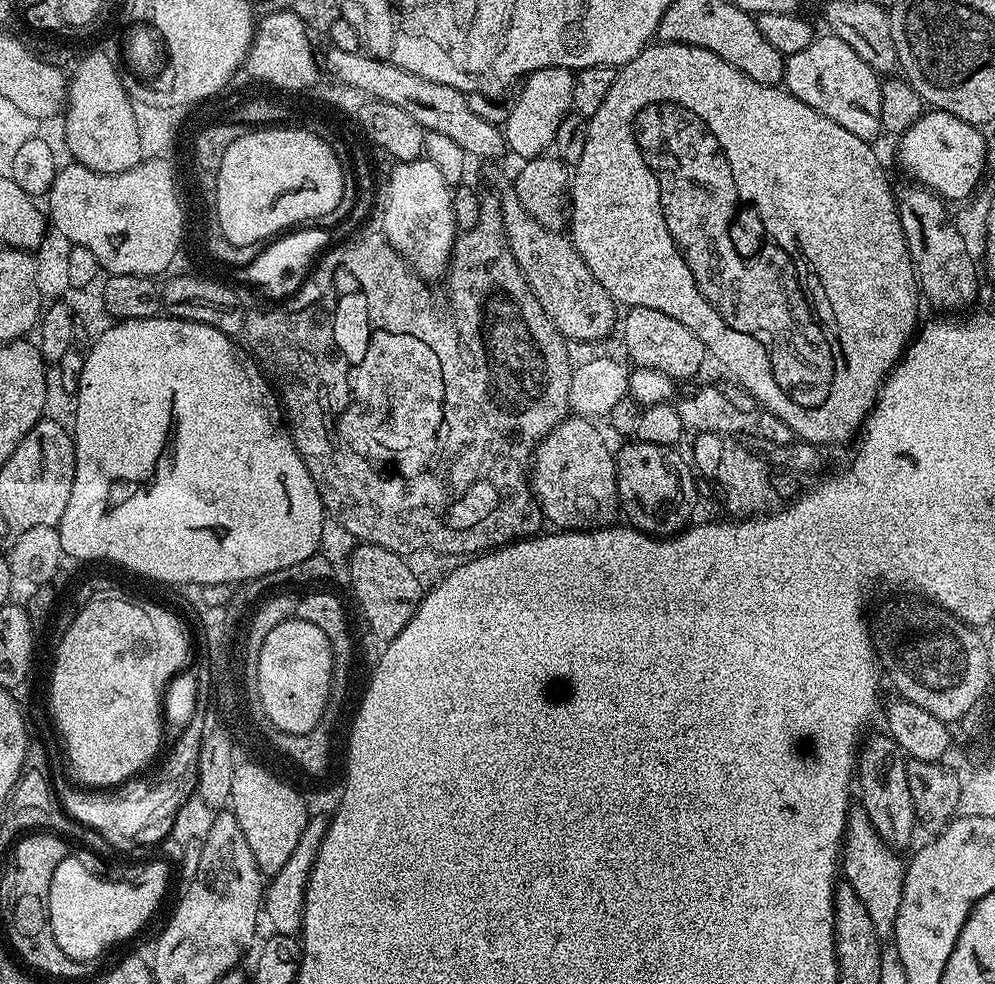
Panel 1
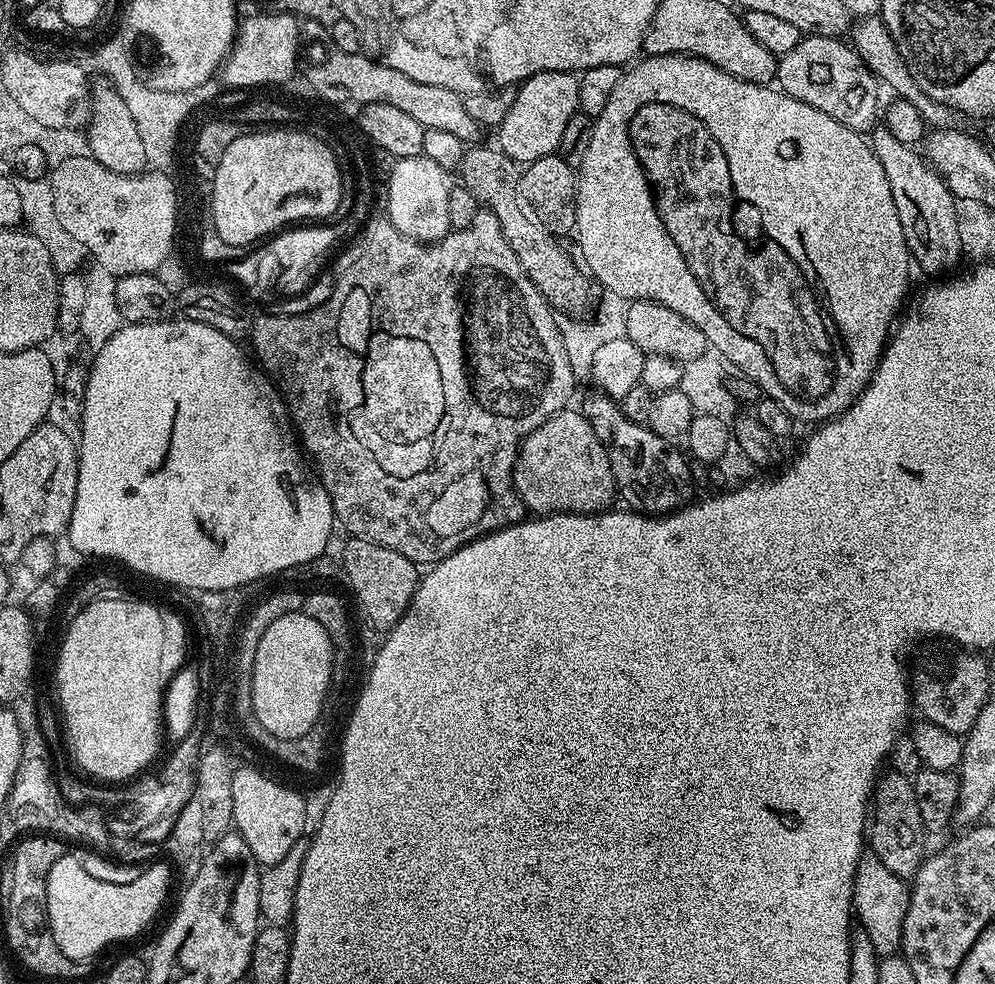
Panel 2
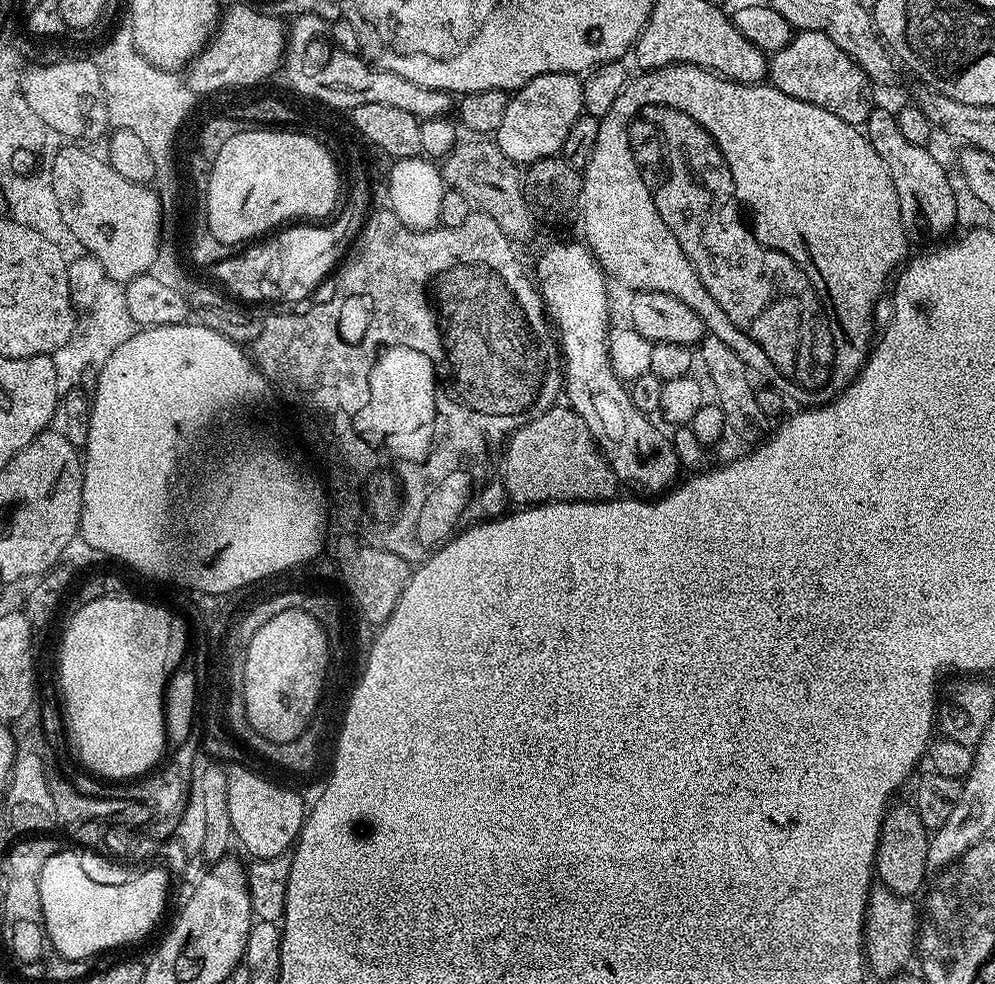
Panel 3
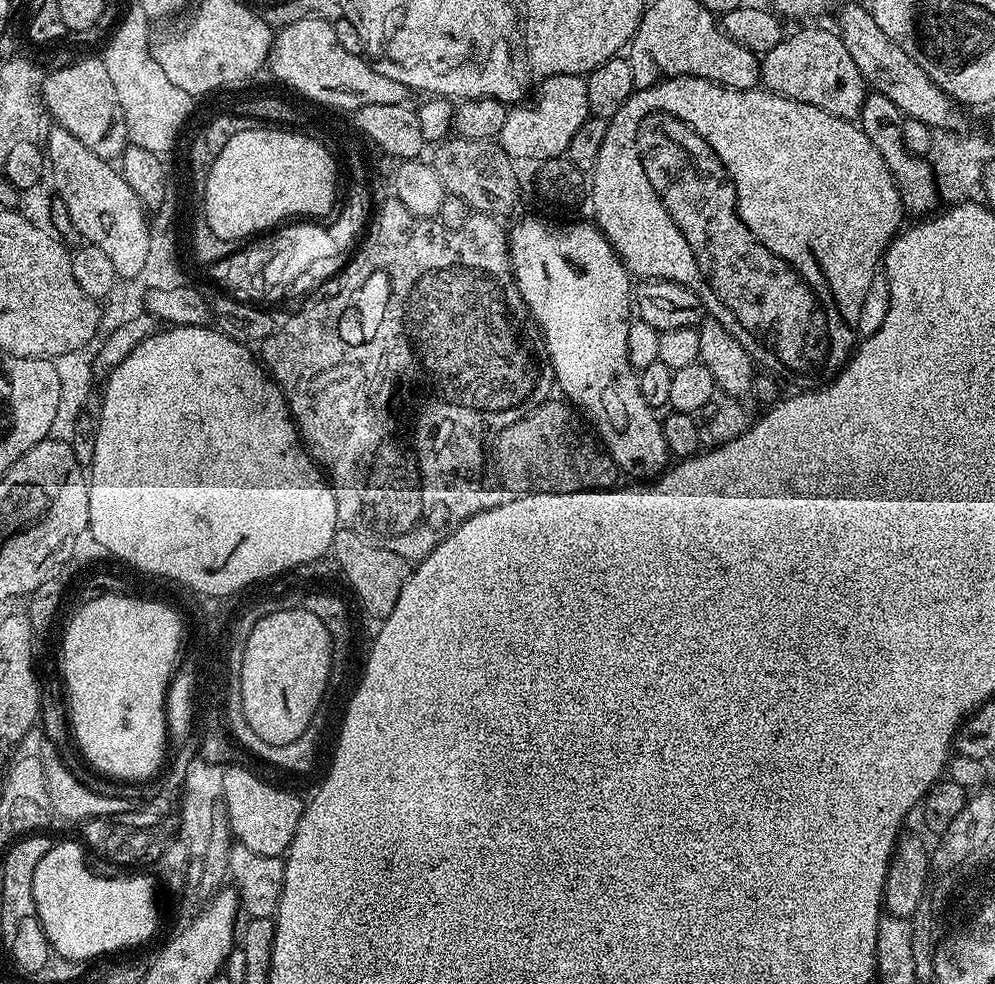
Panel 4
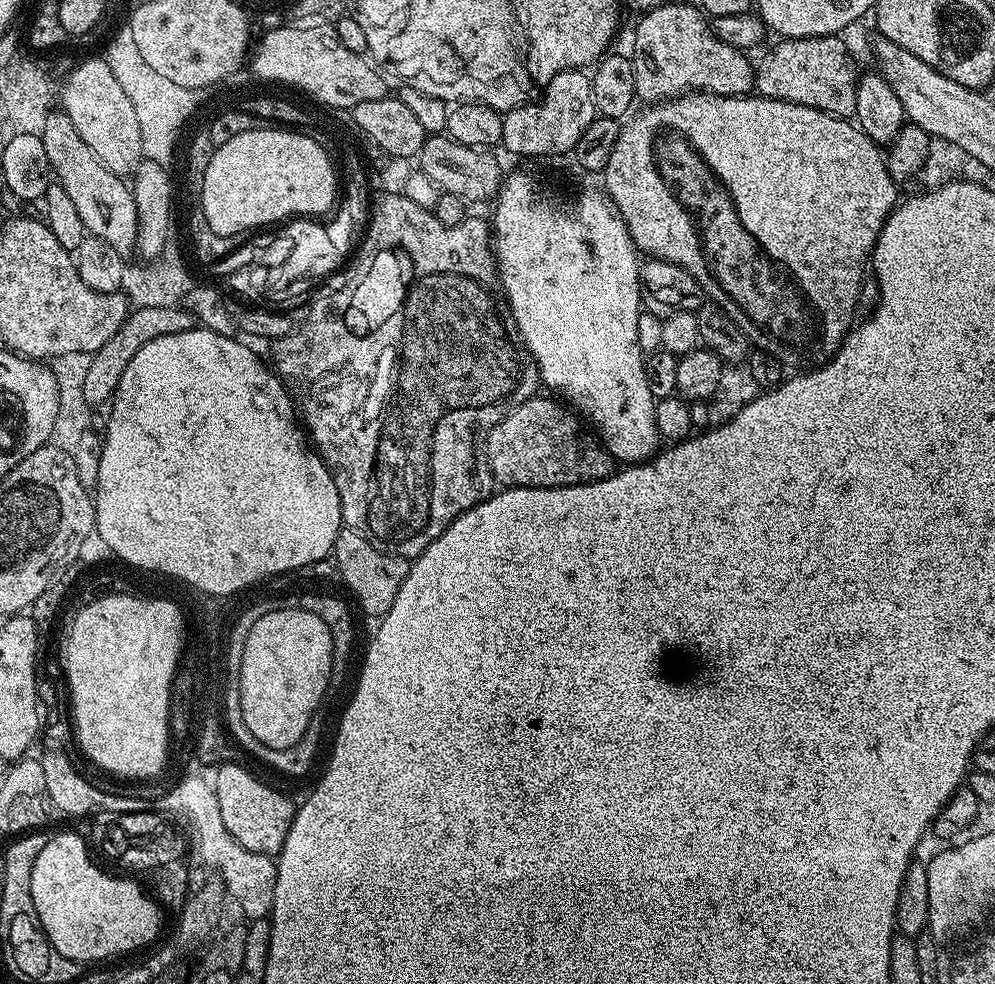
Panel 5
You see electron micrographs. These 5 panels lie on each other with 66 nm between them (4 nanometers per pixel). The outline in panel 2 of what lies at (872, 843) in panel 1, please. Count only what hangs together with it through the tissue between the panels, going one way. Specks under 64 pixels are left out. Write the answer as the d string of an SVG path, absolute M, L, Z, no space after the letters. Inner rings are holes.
M873 854L863 857L856 871L854 884L854 916L859 927L869 936L876 955L880 958L895 956L901 951L902 926L908 909L909 885L898 874L890 874L886 866Z

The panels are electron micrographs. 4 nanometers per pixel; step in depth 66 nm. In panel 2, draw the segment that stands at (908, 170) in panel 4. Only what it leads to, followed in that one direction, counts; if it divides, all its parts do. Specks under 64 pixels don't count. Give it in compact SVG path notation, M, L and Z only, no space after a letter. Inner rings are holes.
M877 126L870 133L870 143L878 162L882 162L882 170L886 170L886 182L890 182L890 194L894 194L894 206L898 210L898 222L902 222L902 234L906 234L908 253L913 261L924 272L951 273L956 263L962 259L963 244L958 234L958 214L956 213L957 199L946 182L937 174L935 168L928 163L923 155L916 153L917 149L911 144L898 142L894 134L883 126Z

